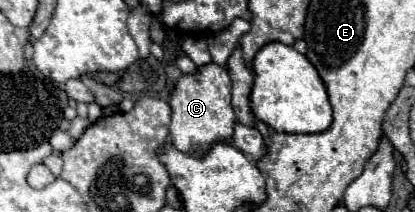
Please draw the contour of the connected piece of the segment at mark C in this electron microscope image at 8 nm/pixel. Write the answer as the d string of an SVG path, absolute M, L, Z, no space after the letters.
M208 64L198 68L196 74L182 76L172 94L172 122L170 122L170 142L176 150L190 154L194 158L202 158L216 142L230 142L236 126L236 114L230 104L230 76L218 64Z

